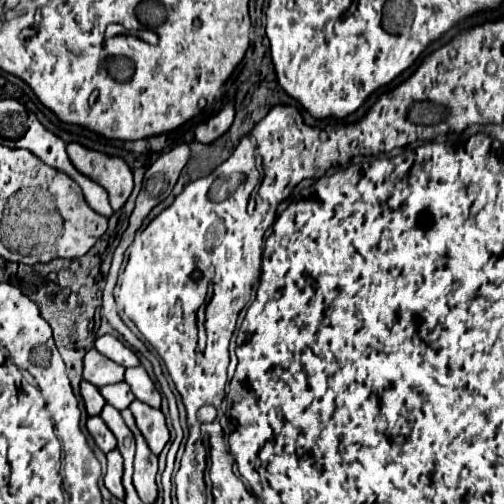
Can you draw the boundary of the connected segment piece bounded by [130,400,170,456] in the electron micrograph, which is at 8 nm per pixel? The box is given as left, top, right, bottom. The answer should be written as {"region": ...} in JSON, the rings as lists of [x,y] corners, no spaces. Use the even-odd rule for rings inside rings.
{"region":[[[134,400],[130,404],[130,410],[132,410],[132,414],[136,418],[136,426],[142,432],[142,436],[146,438],[150,450],[158,456],[170,438],[162,410],[156,410],[148,404],[142,404],[140,400]]]}

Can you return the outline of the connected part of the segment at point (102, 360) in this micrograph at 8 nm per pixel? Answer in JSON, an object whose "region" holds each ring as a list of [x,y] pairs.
{"region":[[[94,348],[84,356],[84,380],[102,388],[106,384],[116,384],[124,380],[124,370],[116,362],[108,360],[106,356],[98,354]]]}

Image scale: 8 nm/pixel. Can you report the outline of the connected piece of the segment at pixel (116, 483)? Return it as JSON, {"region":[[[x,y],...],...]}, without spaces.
{"region":[[[110,450],[106,454],[108,460],[108,468],[106,468],[106,476],[104,476],[104,484],[106,488],[116,496],[116,498],[124,498],[124,488],[122,488],[122,456],[118,450]]]}

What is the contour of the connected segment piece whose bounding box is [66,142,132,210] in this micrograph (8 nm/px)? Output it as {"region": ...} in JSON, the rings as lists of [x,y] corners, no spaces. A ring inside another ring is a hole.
{"region":[[[70,142],[66,152],[74,168],[78,168],[78,172],[106,188],[110,196],[110,206],[114,210],[120,210],[126,204],[132,192],[132,172],[126,162],[114,156],[88,150],[78,142]]]}

